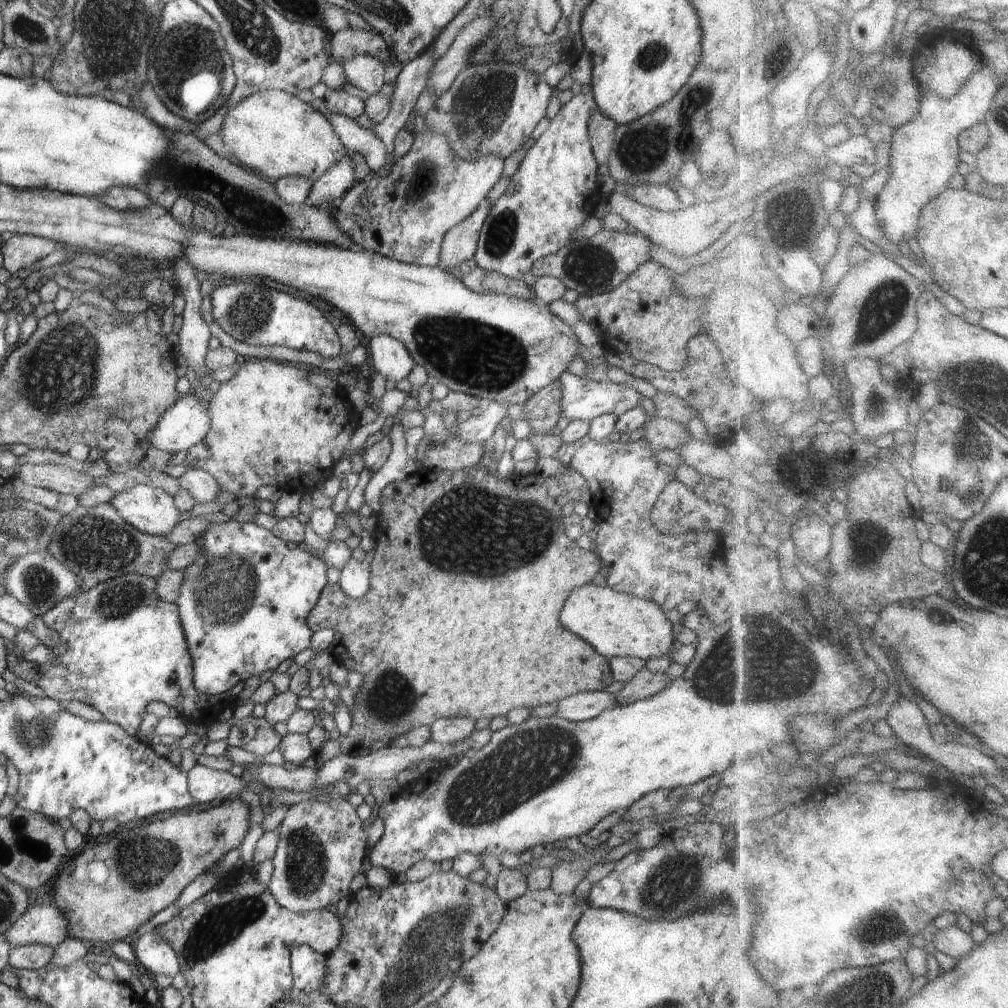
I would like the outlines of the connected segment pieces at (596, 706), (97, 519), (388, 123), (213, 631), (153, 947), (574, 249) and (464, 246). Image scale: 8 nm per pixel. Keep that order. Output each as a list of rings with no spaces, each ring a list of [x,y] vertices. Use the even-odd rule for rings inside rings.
[[[579,692],[557,702],[556,715],[566,720],[582,722],[596,718],[601,712],[617,706],[616,696],[610,692]]]
[[[110,503],[85,507],[78,504],[72,512],[62,515],[54,526],[52,542],[47,551],[80,579],[82,591],[98,583],[125,574],[158,578],[166,572],[166,560],[176,546],[160,535],[151,535],[130,526]]]
[[[430,46],[418,58],[407,62],[392,84],[392,108],[380,124],[375,124],[373,130],[376,136],[384,142],[392,162],[395,162],[394,138],[408,122],[418,96],[422,94],[423,90],[426,90],[428,76],[436,62],[432,46]]]
[[[226,520],[224,523],[212,523],[208,532],[204,532],[204,536],[195,538],[195,543],[202,548],[200,556],[183,570],[184,582],[178,590],[178,600],[174,604],[178,606],[178,616],[180,616],[182,630],[184,630],[186,644],[188,644],[188,652],[190,652],[190,658],[192,658],[192,684],[198,692],[202,692],[206,696],[218,696],[229,691],[237,683],[244,683],[249,678],[258,677],[264,672],[275,670],[279,663],[295,657],[299,652],[310,647],[313,632],[308,626],[307,616],[310,610],[316,606],[324,586],[329,583],[327,581],[327,564],[322,559],[315,556],[313,551],[300,550],[298,547],[288,548],[286,543],[280,540],[280,537],[272,534],[272,531],[252,522]]]
[[[156,929],[136,938],[134,954],[152,979],[158,975],[174,978],[180,972],[174,948],[166,940],[158,938]]]
[[[602,228],[592,237],[584,237],[568,242],[564,248],[560,248],[558,252],[540,258],[534,262],[534,266],[530,268],[531,273],[538,278],[540,276],[553,276],[558,278],[566,288],[576,290],[579,295],[594,296],[604,293],[611,293],[613,288],[620,286],[632,272],[641,264],[651,261],[652,242],[642,232],[629,229],[628,232],[614,232]]]
[[[484,199],[464,222],[448,230],[446,237],[442,240],[438,268],[456,272],[462,262],[474,258],[480,230],[485,218],[490,214],[491,206],[492,204]]]

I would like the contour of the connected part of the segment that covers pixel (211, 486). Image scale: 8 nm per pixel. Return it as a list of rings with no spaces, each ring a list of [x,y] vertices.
[[[192,468],[177,478],[180,487],[190,492],[196,504],[216,502],[220,488],[213,476],[202,469]]]

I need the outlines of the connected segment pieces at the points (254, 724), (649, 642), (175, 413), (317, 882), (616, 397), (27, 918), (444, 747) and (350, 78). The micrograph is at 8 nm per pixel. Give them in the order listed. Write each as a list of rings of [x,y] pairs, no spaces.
[[[245,717],[234,724],[227,736],[230,746],[237,746],[256,756],[265,756],[276,749],[282,736],[264,717]]]
[[[590,582],[570,592],[560,612],[560,622],[566,630],[588,642],[607,659],[636,657],[647,661],[668,654],[676,643],[672,624],[664,614],[652,600],[644,600],[628,592],[616,592],[611,586],[598,586]]]
[[[189,392],[182,394],[172,408],[160,416],[154,430],[148,432],[148,442],[160,451],[175,454],[199,444],[211,426],[208,405]]]
[[[332,793],[317,799],[301,800],[296,798],[295,804],[287,810],[283,822],[279,825],[278,833],[281,841],[272,859],[273,871],[267,884],[272,898],[282,908],[294,913],[305,913],[329,906],[342,905],[347,900],[350,882],[360,873],[363,857],[368,850],[367,828],[356,815],[356,802]]]
[[[568,371],[562,372],[562,376],[558,378],[558,383],[562,388],[562,400],[560,400],[560,416],[568,418],[568,420],[591,421],[596,417],[604,416],[604,414],[624,414],[632,408],[639,406],[640,399],[643,397],[634,387],[629,385],[616,383],[599,383],[590,379],[582,379]]]
[[[53,902],[29,906],[3,934],[12,947],[42,944],[55,948],[70,937],[68,918]]]
[[[487,726],[480,730],[474,730],[468,738],[464,738],[460,742],[454,742],[454,744],[438,744],[438,742],[430,741],[420,748],[384,747],[364,756],[352,756],[350,754],[335,756],[332,760],[319,765],[316,769],[316,789],[321,789],[322,786],[332,787],[336,782],[340,781],[348,784],[350,789],[355,791],[358,784],[364,782],[364,780],[395,778],[399,772],[406,770],[412,764],[418,764],[421,760],[437,760],[444,764],[451,756],[459,758],[470,752],[470,750],[480,750],[490,742],[492,734],[494,732],[490,730],[490,726]]]
[[[368,54],[356,55],[341,64],[346,83],[364,90],[367,95],[380,93],[384,84],[384,68],[386,65],[385,62],[380,62]]]

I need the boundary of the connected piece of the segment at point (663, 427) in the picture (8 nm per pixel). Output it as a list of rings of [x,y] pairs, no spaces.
[[[656,417],[644,426],[643,439],[654,450],[677,451],[690,437],[686,426],[676,420]]]

